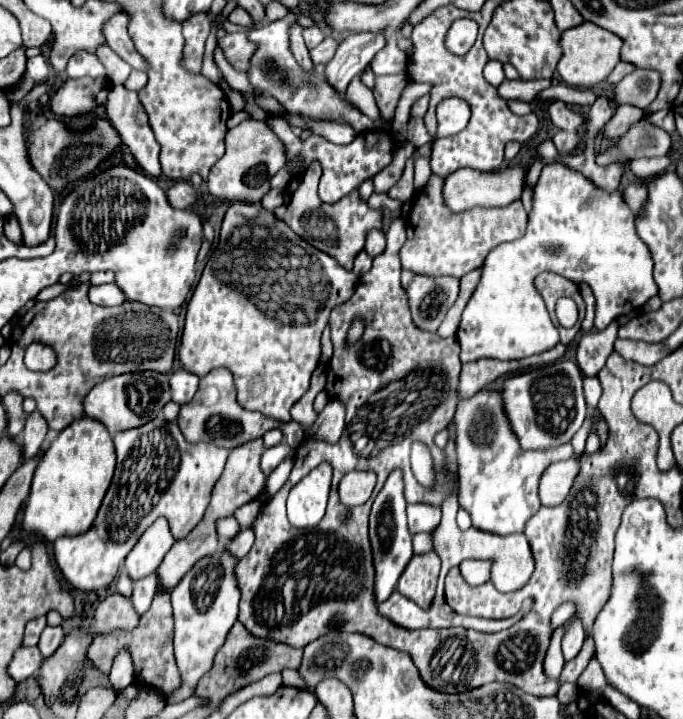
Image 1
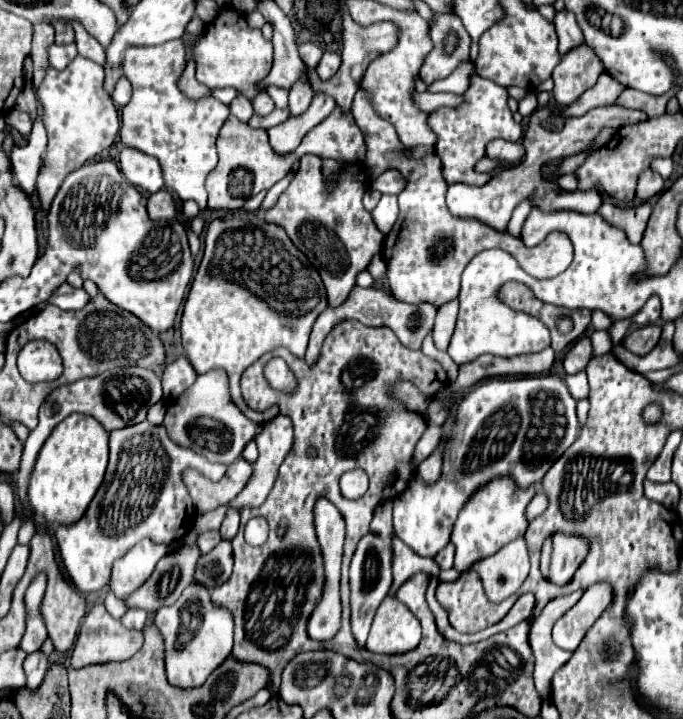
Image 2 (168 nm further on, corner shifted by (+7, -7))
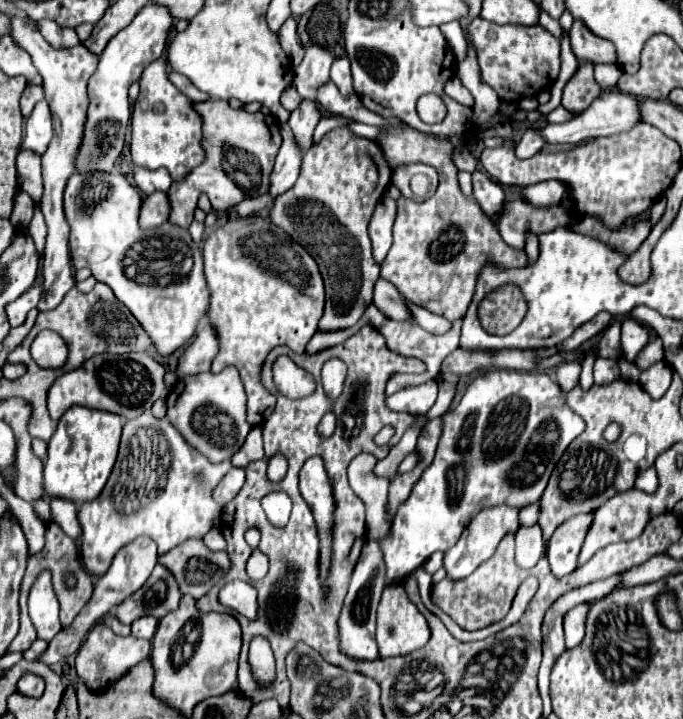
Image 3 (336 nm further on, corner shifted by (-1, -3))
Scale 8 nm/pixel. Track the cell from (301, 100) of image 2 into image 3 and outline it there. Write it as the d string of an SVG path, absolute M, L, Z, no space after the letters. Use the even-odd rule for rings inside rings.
M302 100L300 106L290 114L290 128L296 134L296 142L300 142L300 148L306 152L312 146L312 132L316 124L320 122L322 114L314 100Z

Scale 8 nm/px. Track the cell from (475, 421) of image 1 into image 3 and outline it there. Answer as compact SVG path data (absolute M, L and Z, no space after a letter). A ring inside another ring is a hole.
M500 504L500 506L490 506L490 508L482 508L472 522L466 526L464 534L460 536L460 542L456 546L452 546L452 550L446 552L444 556L444 568L448 572L448 578L452 580L462 580L466 576L470 576L482 562L486 562L498 548L500 540L506 534L516 534L516 530L520 528L520 520L518 520L520 508L518 506L508 506L508 504Z

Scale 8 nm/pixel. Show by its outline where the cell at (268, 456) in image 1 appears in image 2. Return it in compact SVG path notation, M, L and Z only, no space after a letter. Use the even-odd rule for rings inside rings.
M238 458L232 466L228 466L220 482L206 480L198 470L184 472L184 484L188 488L188 494L192 496L198 514L224 506L226 502L232 502L232 498L240 494L248 478L250 478L250 462L246 462L244 458Z

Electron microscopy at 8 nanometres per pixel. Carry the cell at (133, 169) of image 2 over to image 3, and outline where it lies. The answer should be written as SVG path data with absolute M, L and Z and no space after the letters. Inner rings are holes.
M134 166L134 182L136 186L144 192L144 194L152 194L156 190L168 192L172 178L168 174L168 170L158 168L158 170L150 170L150 168L142 168L142 166Z

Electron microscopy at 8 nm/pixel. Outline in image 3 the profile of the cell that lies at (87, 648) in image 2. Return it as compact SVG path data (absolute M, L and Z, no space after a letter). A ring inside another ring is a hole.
M98 622L90 630L88 640L80 646L80 652L76 656L78 678L92 690L106 688L108 684L116 682L116 678L122 678L122 674L126 674L136 662L150 656L150 650L152 650L150 640L140 640L134 636L118 636L106 622Z

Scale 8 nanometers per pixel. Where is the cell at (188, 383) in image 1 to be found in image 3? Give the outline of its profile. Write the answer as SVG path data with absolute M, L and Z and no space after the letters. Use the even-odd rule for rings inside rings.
M202 320L196 338L192 340L192 344L188 344L184 348L184 352L182 352L180 360L178 360L176 376L184 378L184 376L208 372L216 352L218 352L216 332L212 330L212 326L208 326L208 320Z

